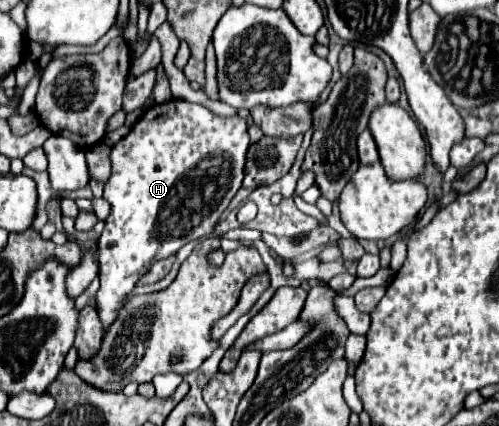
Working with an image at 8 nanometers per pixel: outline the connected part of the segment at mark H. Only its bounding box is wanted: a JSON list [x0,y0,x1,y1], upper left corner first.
[96,98,246,328]

